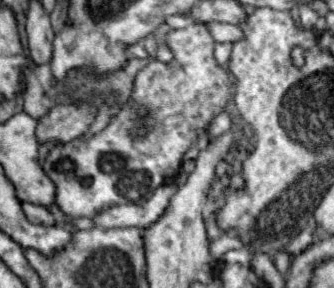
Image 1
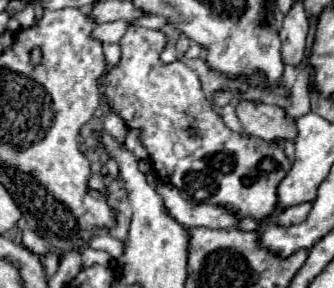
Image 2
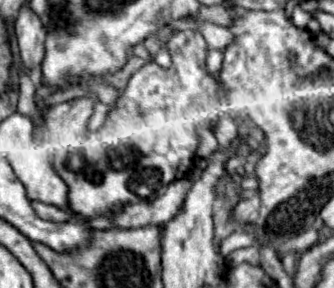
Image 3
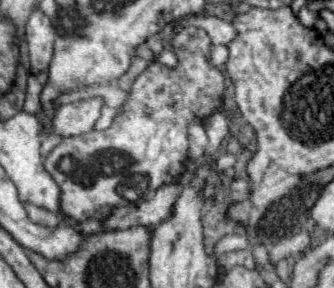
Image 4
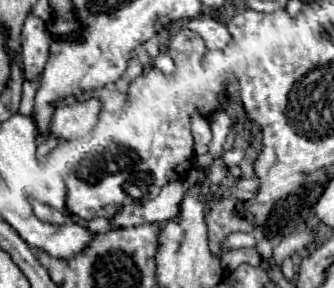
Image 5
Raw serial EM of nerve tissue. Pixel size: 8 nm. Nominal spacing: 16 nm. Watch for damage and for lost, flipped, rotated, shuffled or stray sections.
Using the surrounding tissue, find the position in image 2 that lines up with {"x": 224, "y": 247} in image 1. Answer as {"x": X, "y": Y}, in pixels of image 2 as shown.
{"x": 109, "y": 247}

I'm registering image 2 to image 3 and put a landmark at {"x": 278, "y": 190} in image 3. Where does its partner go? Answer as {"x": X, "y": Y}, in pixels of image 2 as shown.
{"x": 65, "y": 189}

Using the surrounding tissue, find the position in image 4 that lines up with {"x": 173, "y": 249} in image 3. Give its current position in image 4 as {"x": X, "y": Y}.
{"x": 161, "y": 249}

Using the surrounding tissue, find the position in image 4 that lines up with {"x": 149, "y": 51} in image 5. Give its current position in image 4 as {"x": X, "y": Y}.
{"x": 154, "y": 48}

